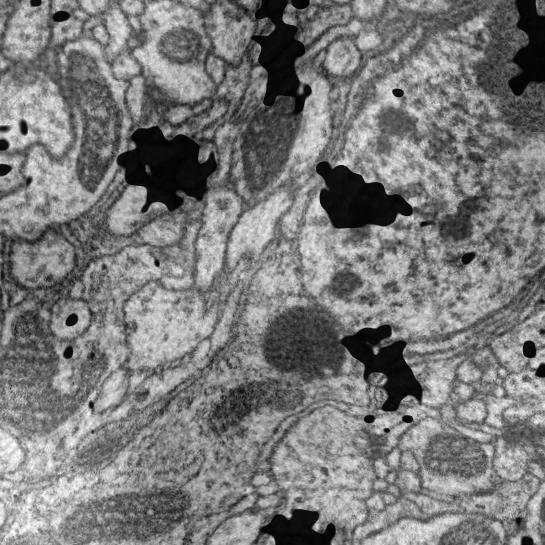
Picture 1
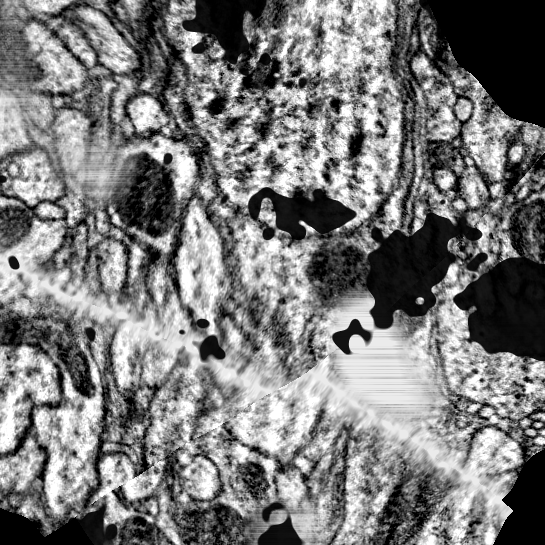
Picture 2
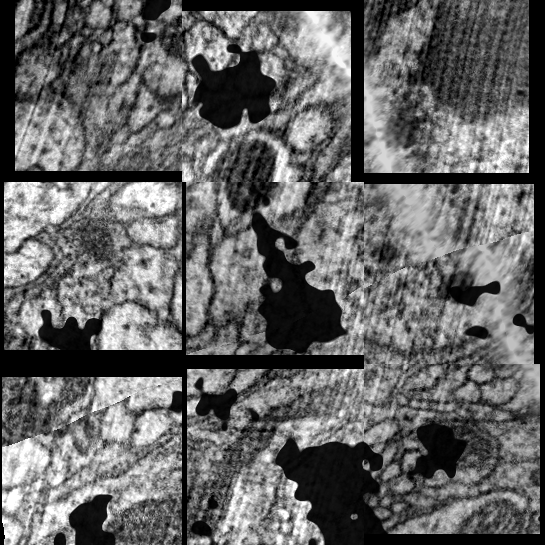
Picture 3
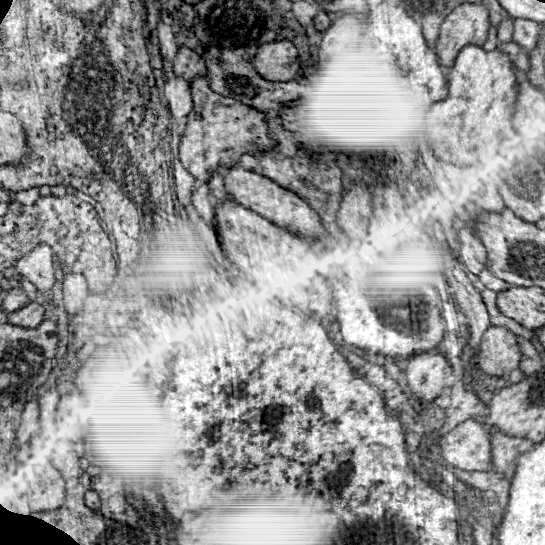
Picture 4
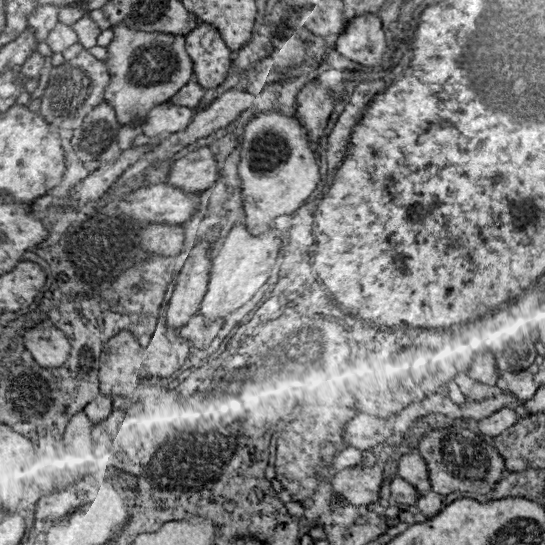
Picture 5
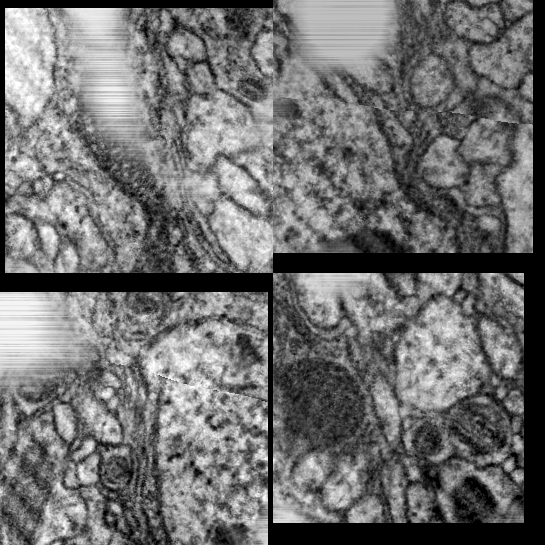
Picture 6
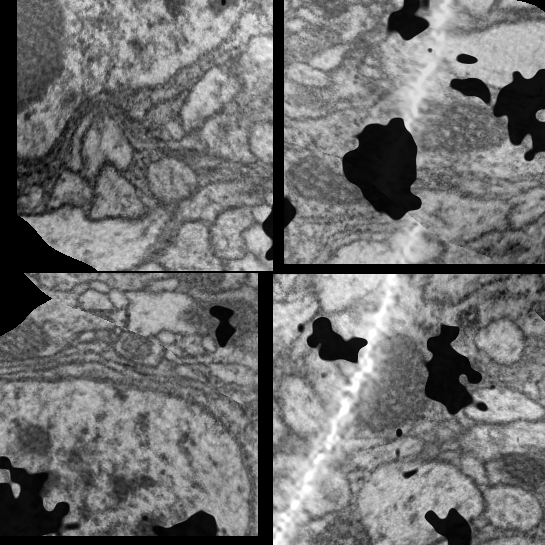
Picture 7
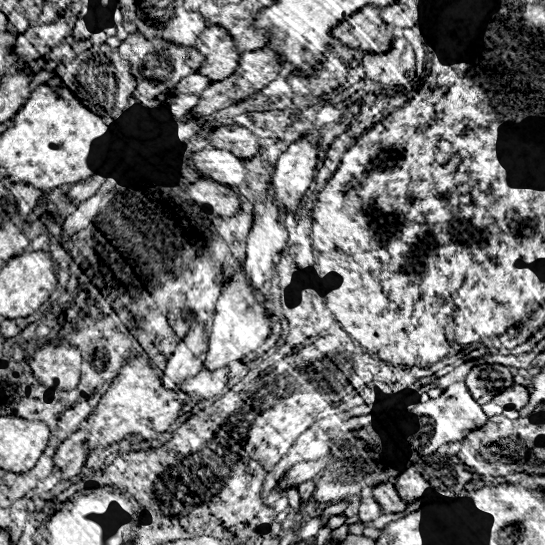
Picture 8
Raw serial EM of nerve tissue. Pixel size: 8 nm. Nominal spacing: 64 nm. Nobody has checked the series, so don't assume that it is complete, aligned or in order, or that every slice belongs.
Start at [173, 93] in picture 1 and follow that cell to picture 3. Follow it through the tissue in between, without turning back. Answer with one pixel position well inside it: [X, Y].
[178, 54]

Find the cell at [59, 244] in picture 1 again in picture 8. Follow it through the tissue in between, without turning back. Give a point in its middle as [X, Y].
[23, 285]

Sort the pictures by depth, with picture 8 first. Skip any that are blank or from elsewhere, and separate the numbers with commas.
8, 7, 6, 5, 4, 3, 2, 1

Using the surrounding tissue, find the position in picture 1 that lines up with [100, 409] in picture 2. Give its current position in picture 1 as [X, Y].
[85, 207]

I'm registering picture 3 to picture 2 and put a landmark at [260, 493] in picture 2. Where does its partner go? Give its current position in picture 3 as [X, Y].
[63, 400]

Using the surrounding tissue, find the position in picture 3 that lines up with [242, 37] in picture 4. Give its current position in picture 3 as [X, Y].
[26, 394]

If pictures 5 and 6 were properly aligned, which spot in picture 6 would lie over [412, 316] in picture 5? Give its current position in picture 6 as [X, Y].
[172, 405]

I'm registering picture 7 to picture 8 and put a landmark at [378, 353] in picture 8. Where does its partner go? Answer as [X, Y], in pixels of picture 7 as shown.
[237, 448]

